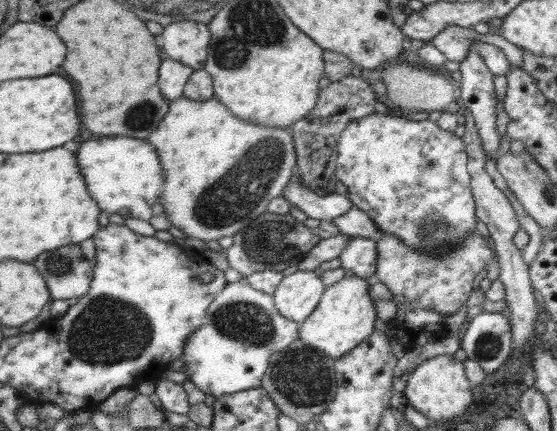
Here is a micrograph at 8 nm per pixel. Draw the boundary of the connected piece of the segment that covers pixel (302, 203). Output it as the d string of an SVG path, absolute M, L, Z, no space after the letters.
M296 169L293 170L293 176L280 196L287 198L293 207L303 211L308 218L330 221L337 216L347 214L354 207L349 197L342 196L342 194L335 193L321 197L309 192L301 184L301 178L296 173Z

